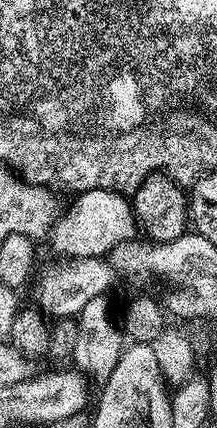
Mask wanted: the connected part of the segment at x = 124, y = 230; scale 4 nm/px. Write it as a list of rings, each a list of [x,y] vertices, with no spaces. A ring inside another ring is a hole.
[[[93,188],[91,191],[83,192],[78,194],[74,199],[73,203],[70,205],[69,209],[65,212],[65,210],[58,216],[58,221],[53,226],[53,230],[49,236],[49,243],[51,243],[52,249],[59,255],[63,255],[65,259],[85,259],[91,257],[100,257],[104,258],[108,256],[109,252],[112,251],[115,247],[119,245],[120,242],[130,241],[135,237],[135,233],[138,234],[139,225],[135,218],[135,212],[133,212],[133,206],[130,203],[130,200],[122,193],[113,192],[110,189],[103,188]]]

